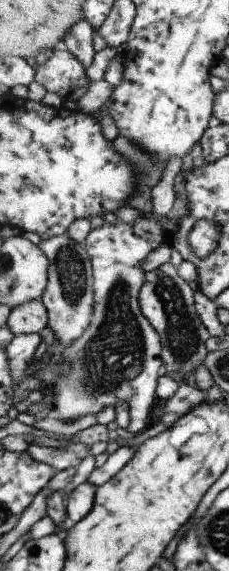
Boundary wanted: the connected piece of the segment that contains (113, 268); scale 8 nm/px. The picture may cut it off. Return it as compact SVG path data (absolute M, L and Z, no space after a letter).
M140 212L139 218L134 224L125 224L119 220L119 224L108 224L93 230L87 244L85 245L94 264L95 276L95 318L91 322L91 328L79 338L63 356L63 366L71 366L63 370L57 378L55 390L54 412L59 419L79 420L87 414L99 414L107 406L117 406L123 402L130 404L131 423L128 431L135 435L141 434L153 423L153 414L159 402L157 397L157 386L161 378L161 369L164 368L163 362L163 340L159 330L142 309L141 292L147 284L147 270L145 270L145 260L149 254L159 248L164 243L168 243L168 234L165 229L165 220L159 220L152 213L145 215Z

